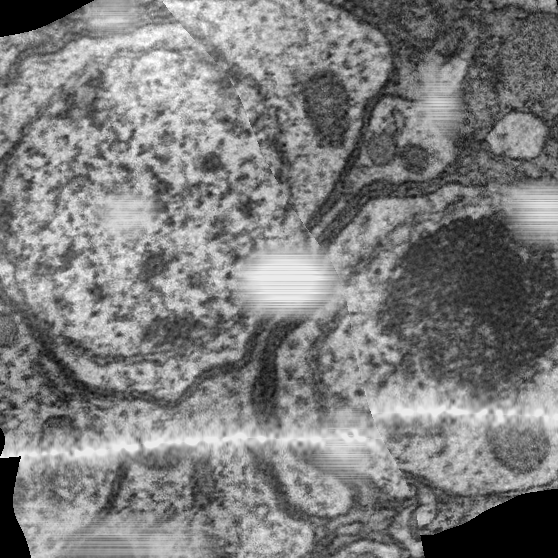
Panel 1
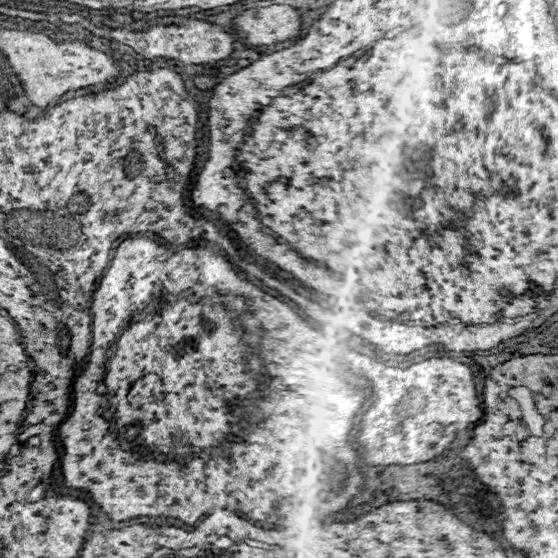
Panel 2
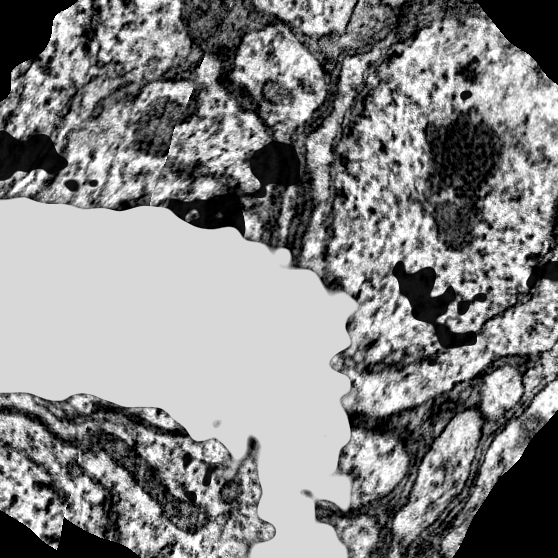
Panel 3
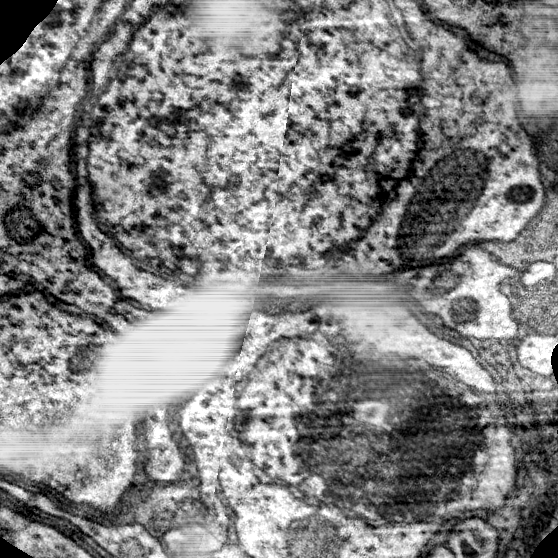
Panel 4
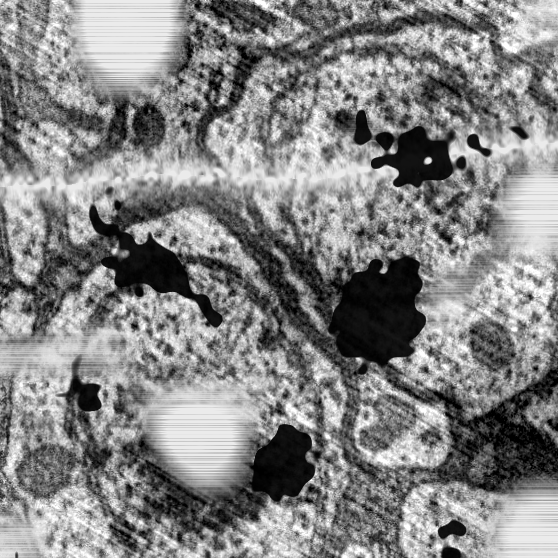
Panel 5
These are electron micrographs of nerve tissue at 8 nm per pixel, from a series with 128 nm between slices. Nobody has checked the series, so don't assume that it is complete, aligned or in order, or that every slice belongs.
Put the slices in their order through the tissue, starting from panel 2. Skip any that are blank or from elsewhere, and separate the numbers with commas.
2, 3, 5, 1, 4

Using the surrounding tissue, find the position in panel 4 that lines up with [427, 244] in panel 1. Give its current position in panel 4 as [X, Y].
[410, 364]

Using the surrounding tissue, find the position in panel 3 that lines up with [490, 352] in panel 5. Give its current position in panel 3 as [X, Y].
[170, 113]

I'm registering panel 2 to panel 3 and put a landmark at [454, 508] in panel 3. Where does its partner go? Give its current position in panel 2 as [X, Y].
[169, 2]

